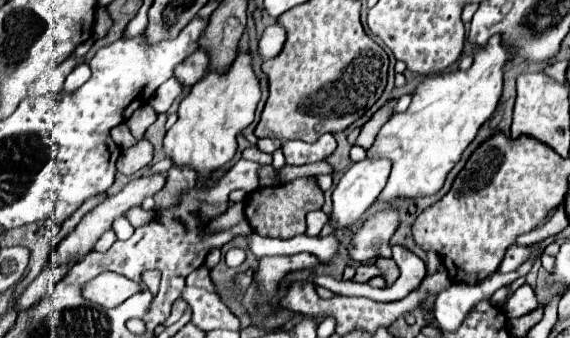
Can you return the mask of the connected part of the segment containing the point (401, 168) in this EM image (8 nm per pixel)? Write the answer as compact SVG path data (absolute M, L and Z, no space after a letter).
M492 37L486 47L474 51L474 65L468 71L454 71L454 73L442 73L442 75L430 75L426 81L422 81L414 95L410 109L406 113L396 113L376 135L376 141L372 143L368 157L370 159L390 159L392 169L382 193L378 195L380 203L394 203L396 199L406 197L428 197L434 195L446 179L446 173L456 165L462 151L468 147L468 143L474 139L478 127L490 119L494 113L498 99L502 95L502 69L508 61L508 51L502 47L500 37Z

